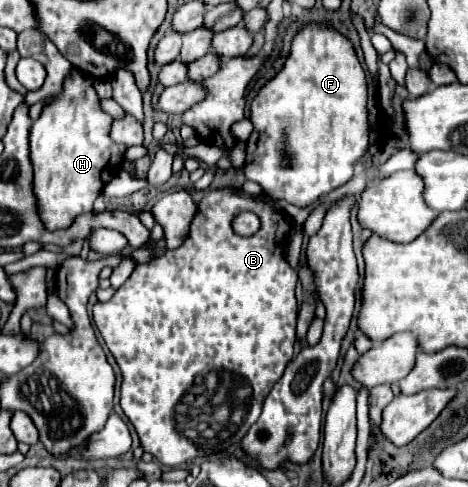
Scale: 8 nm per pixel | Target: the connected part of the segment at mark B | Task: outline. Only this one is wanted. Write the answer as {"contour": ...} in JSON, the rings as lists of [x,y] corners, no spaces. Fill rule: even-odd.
{"contour":[[[222,187],[220,191],[212,189],[198,203],[198,213],[190,225],[190,233],[178,249],[166,251],[164,255],[160,255],[154,261],[138,265],[134,269],[134,273],[128,277],[128,281],[120,289],[116,289],[116,293],[112,295],[110,301],[94,305],[94,323],[100,331],[100,335],[104,337],[106,347],[116,357],[116,363],[122,371],[120,407],[122,407],[124,415],[130,419],[130,423],[136,427],[136,433],[140,437],[144,451],[152,453],[162,465],[178,467],[178,465],[188,463],[194,457],[198,457],[200,455],[198,449],[204,449],[206,453],[218,453],[218,451],[222,451],[234,443],[240,443],[240,439],[248,433],[252,423],[256,423],[256,419],[260,417],[262,403],[264,403],[266,395],[270,393],[274,383],[282,377],[288,361],[292,359],[294,341],[296,341],[296,311],[298,311],[298,301],[294,297],[294,289],[296,289],[298,277],[296,277],[296,271],[284,259],[284,247],[286,247],[288,233],[290,233],[290,221],[282,215],[282,211],[274,209],[272,205],[262,203],[262,201],[254,201],[254,199],[244,197],[240,193],[234,193],[228,187]],[[242,211],[252,211],[260,217],[262,227],[258,233],[254,233],[250,237],[242,237],[242,235],[236,235],[232,231],[230,223]]]}

